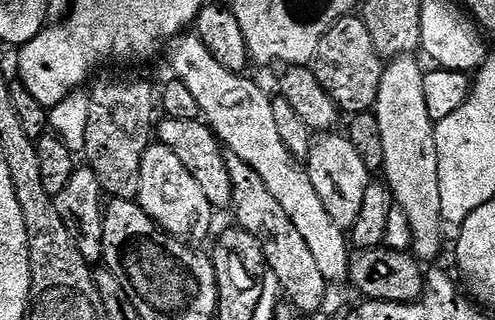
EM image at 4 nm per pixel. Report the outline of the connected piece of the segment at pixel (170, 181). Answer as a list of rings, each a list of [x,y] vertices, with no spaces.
[[[159,141],[153,142],[151,147],[146,149],[142,157],[142,177],[138,181],[138,193],[136,199],[148,216],[169,235],[175,235],[178,239],[185,241],[196,241],[192,239],[204,239],[208,230],[212,227],[212,215],[214,209],[210,201],[206,201],[206,193],[190,177],[186,165],[178,161],[178,157],[166,149]]]

